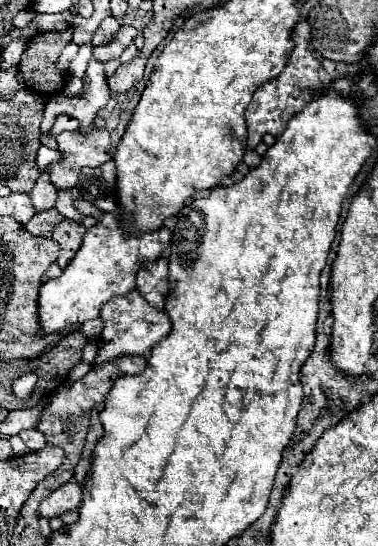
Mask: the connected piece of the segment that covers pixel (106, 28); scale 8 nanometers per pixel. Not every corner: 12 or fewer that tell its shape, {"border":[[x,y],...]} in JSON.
{"border":[[114,16],[104,18],[92,38],[94,46],[114,40],[120,24]]}

